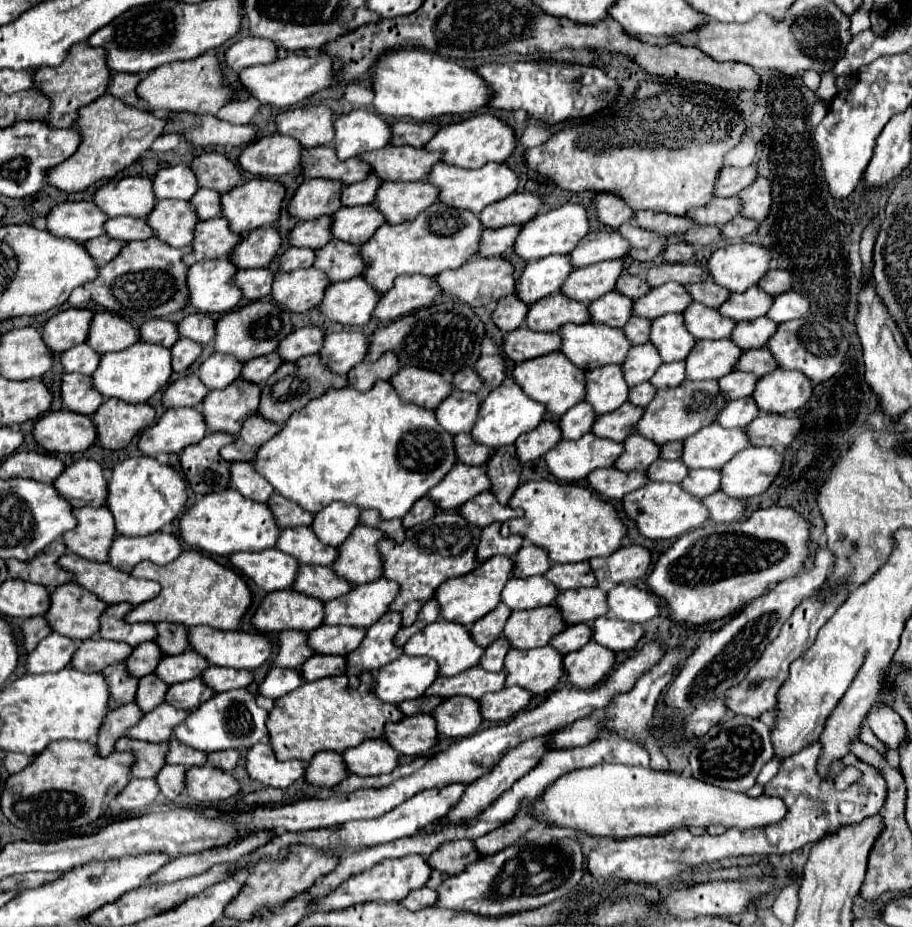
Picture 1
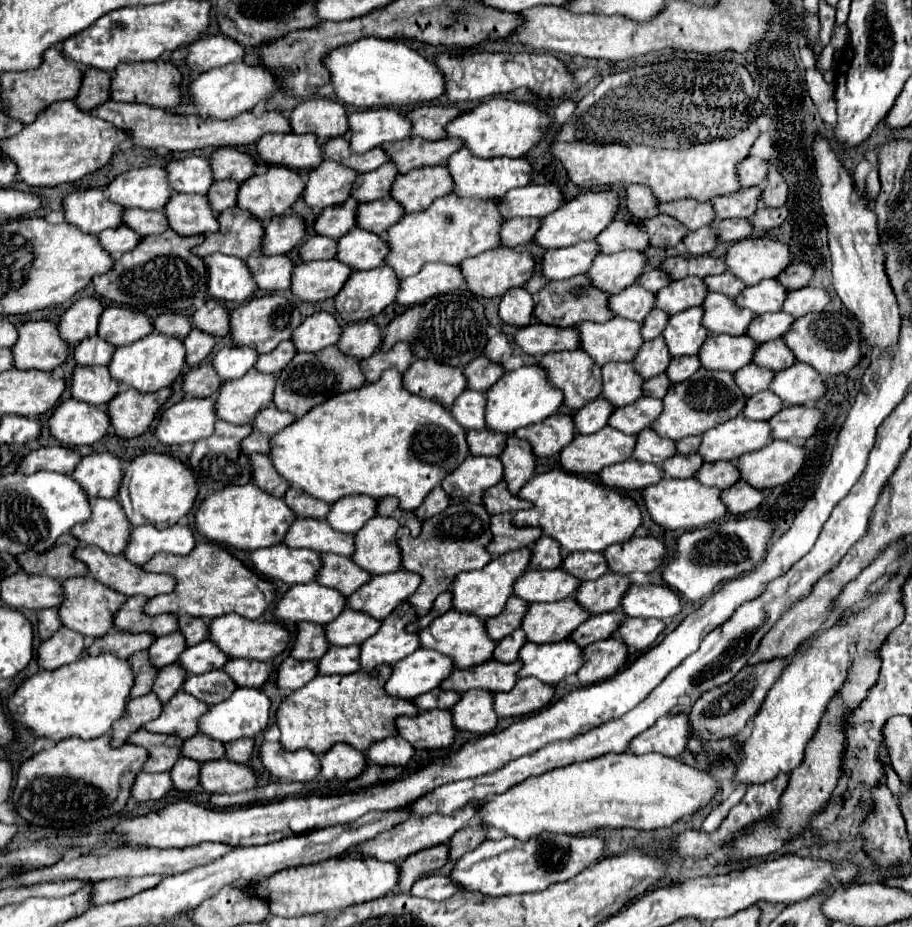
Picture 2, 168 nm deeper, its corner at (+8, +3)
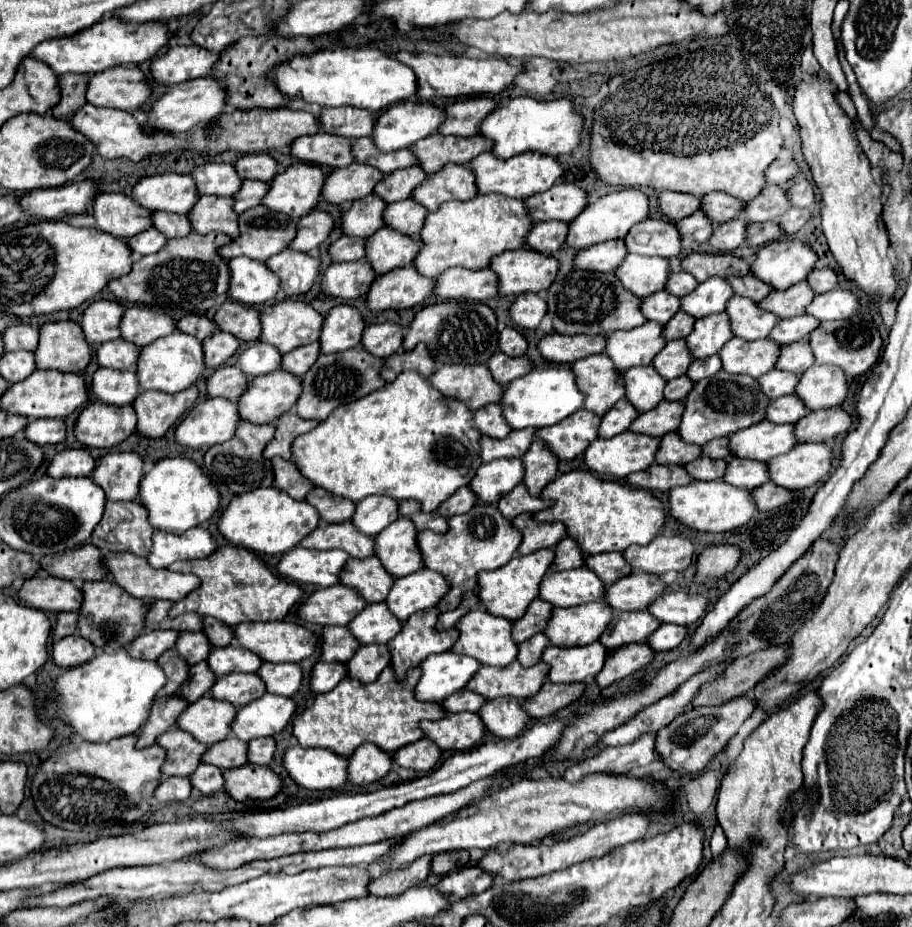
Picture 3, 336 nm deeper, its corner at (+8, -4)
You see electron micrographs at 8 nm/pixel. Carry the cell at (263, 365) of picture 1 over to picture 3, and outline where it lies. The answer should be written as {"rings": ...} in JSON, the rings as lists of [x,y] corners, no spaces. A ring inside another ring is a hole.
{"rings":[[[316,341],[316,343],[304,345],[304,347],[298,347],[298,349],[290,351],[290,353],[286,353],[282,357],[280,367],[284,371],[300,377],[300,375],[304,375],[312,367],[312,363],[318,359],[318,355],[320,355],[320,351],[318,351],[318,341]]]}

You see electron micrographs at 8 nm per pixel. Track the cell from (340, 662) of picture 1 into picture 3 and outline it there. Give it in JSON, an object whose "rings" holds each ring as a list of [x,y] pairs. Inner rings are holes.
{"rings":[[[360,645],[354,657],[346,661],[346,671],[350,671],[350,679],[372,683],[388,663],[390,655],[386,651],[386,645]]]}

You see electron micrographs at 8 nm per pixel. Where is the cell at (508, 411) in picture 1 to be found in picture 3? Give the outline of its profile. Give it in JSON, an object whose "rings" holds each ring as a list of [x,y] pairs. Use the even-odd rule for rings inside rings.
{"rings":[[[556,367],[534,369],[504,387],[500,405],[504,419],[512,429],[528,429],[528,427],[538,429],[538,427],[556,425],[574,411],[582,409],[584,395],[576,389],[574,375],[570,369],[556,369]]]}

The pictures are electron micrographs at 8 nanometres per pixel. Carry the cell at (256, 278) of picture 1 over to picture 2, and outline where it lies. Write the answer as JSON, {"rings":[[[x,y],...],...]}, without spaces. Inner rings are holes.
{"rings":[[[254,252],[248,260],[250,270],[254,272],[254,280],[260,290],[266,292],[282,292],[288,290],[292,284],[292,270],[294,270],[294,260],[286,254],[276,254],[276,256],[266,256],[262,252]]]}

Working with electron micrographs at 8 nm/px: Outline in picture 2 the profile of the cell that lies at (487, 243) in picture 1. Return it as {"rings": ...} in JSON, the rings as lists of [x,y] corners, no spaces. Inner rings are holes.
{"rings":[[[510,218],[502,226],[502,244],[510,248],[522,248],[530,242],[534,242],[534,234],[540,228],[538,218]]]}

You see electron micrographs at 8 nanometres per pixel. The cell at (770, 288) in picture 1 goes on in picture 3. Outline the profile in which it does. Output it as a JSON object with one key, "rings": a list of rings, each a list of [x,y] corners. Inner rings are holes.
{"rings":[[[816,267],[806,281],[810,287],[814,287],[816,293],[826,293],[836,287],[836,273],[830,267]]]}

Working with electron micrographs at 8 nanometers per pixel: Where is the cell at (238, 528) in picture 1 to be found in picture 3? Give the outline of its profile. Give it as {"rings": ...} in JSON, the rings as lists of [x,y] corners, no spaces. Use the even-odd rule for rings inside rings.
{"rings":[[[262,487],[258,491],[234,495],[218,517],[218,531],[232,545],[244,547],[258,555],[280,555],[294,549],[318,523],[320,517],[308,503],[294,501],[274,487]]]}

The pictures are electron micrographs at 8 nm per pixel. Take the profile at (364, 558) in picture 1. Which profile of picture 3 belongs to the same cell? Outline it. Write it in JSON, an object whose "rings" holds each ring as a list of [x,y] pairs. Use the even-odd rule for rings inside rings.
{"rings":[[[398,517],[390,527],[374,537],[374,555],[394,577],[404,577],[422,567],[422,555],[416,545],[416,527],[410,519]]]}

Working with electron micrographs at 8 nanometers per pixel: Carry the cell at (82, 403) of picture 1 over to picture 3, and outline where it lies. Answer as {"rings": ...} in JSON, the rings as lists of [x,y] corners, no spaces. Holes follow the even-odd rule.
{"rings":[[[98,369],[92,379],[92,395],[106,405],[130,405],[138,395],[138,379],[134,369]]]}

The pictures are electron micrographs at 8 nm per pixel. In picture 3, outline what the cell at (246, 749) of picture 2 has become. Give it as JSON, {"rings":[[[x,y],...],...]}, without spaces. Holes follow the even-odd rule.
{"rings":[[[272,737],[268,739],[252,739],[248,743],[248,763],[252,765],[268,765],[272,761],[276,743]]]}

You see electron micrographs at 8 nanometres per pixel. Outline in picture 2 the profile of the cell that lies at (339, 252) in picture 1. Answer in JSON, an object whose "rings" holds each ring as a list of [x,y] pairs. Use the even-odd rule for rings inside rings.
{"rings":[[[352,228],[346,236],[338,240],[338,260],[348,262],[354,270],[372,270],[384,264],[390,252],[390,244],[374,232],[364,228]]]}

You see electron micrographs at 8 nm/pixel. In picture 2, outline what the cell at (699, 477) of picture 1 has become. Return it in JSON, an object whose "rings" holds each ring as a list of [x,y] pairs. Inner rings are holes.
{"rings":[[[720,460],[720,462],[706,462],[696,478],[706,486],[718,486],[726,490],[740,480],[740,472],[734,462]]]}

